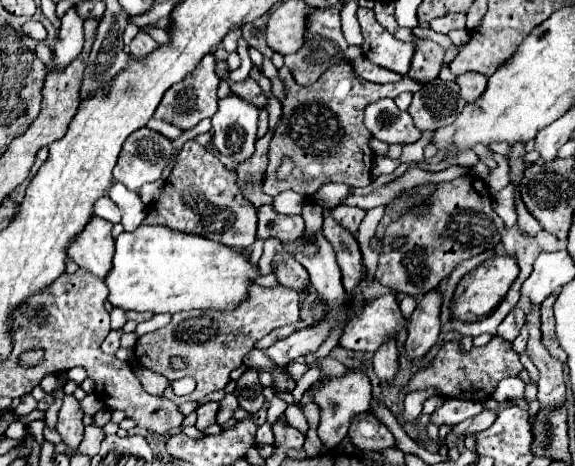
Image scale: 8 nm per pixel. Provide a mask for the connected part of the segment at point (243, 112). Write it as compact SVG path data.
M232 94L218 102L218 112L212 116L212 128L214 128L214 146L220 150L222 156L232 158L236 164L252 158L254 146L258 140L258 110L256 110L256 106L242 100L240 96Z

